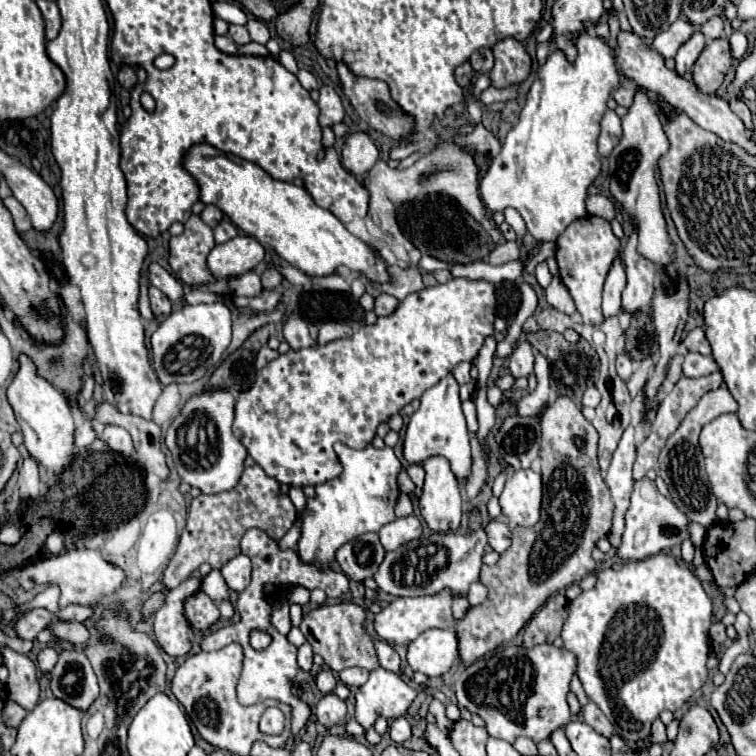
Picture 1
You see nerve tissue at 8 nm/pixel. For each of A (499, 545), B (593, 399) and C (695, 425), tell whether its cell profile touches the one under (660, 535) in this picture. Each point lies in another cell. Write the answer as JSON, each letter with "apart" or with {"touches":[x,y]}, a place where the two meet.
{"A":"apart","B":"apart","C":{"touches":[679,509]}}

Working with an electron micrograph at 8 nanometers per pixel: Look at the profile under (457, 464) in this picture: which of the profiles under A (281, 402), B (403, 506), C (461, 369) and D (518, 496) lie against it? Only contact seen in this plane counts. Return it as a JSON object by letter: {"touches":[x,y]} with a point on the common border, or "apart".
{"A":{"touches":[434,384]},"B":"apart","C":{"touches":[455,379]},"D":"apart"}

